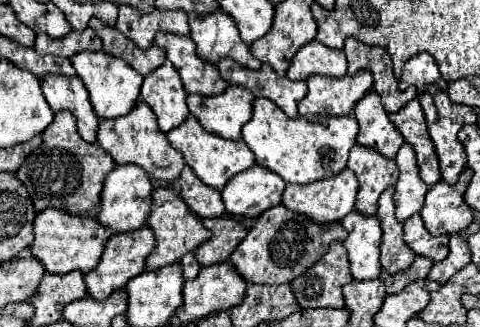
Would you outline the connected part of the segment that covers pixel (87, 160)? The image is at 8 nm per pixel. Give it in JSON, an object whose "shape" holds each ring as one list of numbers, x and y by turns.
{"shape":[[58,111,54,121,42,133,42,145,32,151,28,161,20,165,16,177,26,185,36,213,56,207,80,217,96,217,100,211,100,193,106,175,114,169,112,157,98,145,86,143,78,137,76,119,68,111]]}

